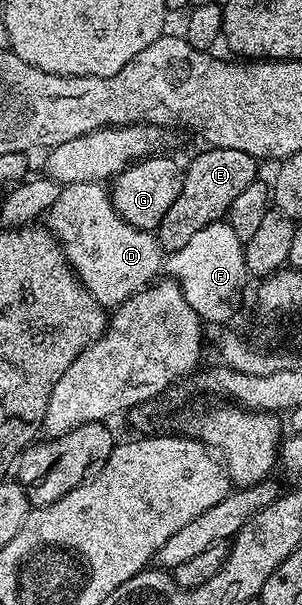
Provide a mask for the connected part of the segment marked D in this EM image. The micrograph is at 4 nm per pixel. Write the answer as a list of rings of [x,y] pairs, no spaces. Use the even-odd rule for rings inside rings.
[[[87,181],[63,186],[58,199],[54,199],[54,203],[48,208],[46,228],[60,242],[64,258],[80,278],[81,283],[90,291],[90,295],[98,299],[100,305],[105,307],[121,305],[126,299],[148,288],[161,276],[166,254],[160,248],[160,241],[156,238],[155,232],[139,229],[124,219],[115,209],[109,190],[103,184]]]

